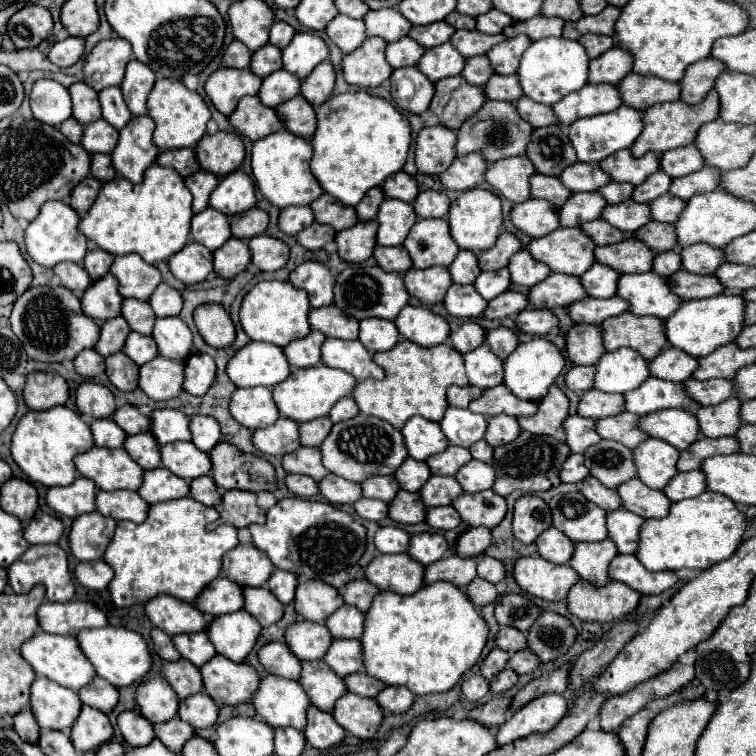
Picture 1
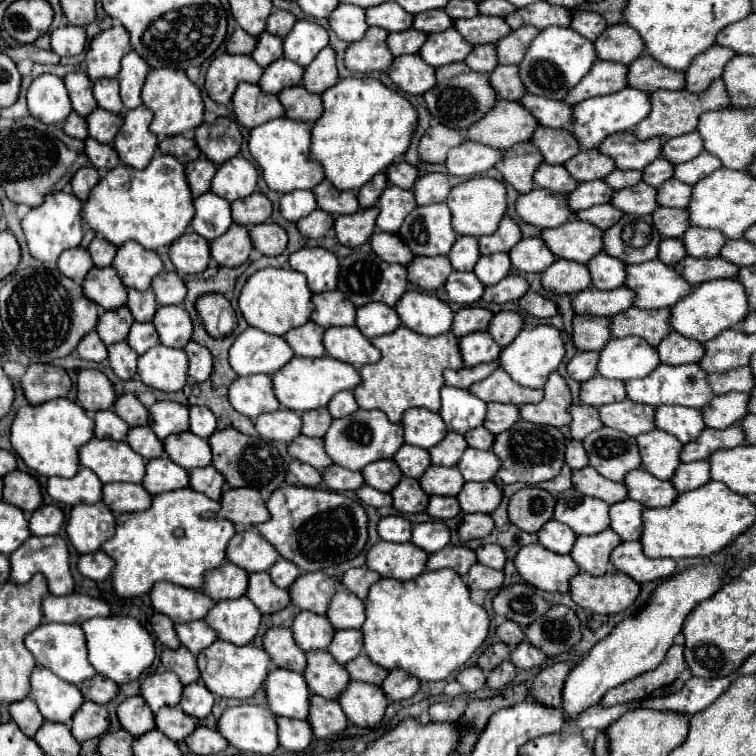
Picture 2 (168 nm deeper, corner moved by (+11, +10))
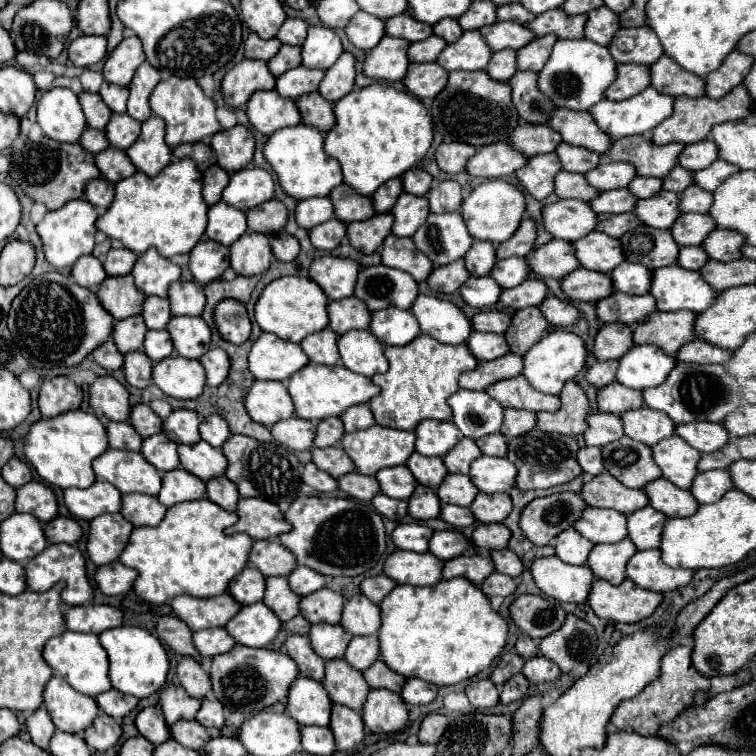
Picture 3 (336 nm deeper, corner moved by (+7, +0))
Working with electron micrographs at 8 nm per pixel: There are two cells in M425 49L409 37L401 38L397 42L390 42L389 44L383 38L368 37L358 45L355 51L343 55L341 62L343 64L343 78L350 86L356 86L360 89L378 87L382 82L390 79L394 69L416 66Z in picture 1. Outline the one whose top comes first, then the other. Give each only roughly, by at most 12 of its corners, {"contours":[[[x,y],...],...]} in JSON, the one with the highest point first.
{"contours":[[[368,37],[343,55],[350,86],[375,88],[390,79],[383,38]],[[409,37],[390,42],[391,68],[416,66],[426,48]]]}

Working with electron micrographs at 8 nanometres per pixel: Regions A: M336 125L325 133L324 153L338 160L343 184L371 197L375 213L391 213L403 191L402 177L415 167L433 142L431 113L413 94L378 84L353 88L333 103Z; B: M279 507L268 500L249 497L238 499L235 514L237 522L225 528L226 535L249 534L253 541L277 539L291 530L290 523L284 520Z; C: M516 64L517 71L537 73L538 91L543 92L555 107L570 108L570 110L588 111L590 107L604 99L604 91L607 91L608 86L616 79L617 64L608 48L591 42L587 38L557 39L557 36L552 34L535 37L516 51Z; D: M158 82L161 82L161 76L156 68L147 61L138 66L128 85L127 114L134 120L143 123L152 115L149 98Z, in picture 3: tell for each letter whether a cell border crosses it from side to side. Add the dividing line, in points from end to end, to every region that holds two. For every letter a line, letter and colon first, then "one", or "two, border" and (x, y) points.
A: two, border (401, 177), (396, 176), (389, 179), (371, 197)
B: one
C: two, border (557, 39), (553, 43), (546, 61), (536, 72)
D: one

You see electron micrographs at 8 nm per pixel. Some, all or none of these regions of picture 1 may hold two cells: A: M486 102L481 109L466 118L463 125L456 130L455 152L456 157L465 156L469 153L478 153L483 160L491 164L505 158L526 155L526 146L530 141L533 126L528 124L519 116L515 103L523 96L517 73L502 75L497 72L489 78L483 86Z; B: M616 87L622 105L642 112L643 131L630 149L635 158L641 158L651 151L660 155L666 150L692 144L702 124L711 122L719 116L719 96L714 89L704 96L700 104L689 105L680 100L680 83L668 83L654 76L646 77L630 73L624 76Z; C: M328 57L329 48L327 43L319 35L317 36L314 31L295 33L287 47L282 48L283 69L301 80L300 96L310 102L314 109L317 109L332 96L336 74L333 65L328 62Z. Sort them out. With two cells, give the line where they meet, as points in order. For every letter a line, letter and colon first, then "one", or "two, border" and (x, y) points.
A: two, border (486, 99), (510, 101), (514, 105)
B: two, border (679, 100), (662, 101), (650, 105), (642, 112)
C: two, border (327, 59), (325, 58), (321, 61), (301, 81)

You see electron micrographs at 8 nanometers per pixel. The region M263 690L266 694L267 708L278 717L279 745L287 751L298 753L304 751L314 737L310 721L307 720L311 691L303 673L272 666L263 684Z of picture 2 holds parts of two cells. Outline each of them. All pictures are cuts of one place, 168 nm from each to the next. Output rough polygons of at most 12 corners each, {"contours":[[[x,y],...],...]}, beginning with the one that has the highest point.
{"contours":[[[272,666],[263,684],[276,717],[306,720],[303,673]],[[278,717],[279,745],[302,752],[313,737],[309,720]]]}

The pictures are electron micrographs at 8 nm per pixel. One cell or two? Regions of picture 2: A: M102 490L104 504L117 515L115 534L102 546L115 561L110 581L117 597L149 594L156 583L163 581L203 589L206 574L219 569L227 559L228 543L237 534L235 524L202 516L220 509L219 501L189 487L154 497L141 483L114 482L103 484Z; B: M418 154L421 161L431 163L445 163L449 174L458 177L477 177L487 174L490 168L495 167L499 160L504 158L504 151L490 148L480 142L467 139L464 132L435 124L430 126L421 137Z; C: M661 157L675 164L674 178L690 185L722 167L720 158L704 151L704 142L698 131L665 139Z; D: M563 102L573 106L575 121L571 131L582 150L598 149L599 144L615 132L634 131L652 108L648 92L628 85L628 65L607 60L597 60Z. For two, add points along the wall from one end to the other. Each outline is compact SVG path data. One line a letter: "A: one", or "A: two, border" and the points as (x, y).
A: two, border (153, 497), (146, 509), (123, 512), (117, 515)
B: two, border (466, 138), (447, 152), (445, 163)
C: two, border (703, 151), (691, 159), (675, 165)
D: two, border (628, 86), (611, 94), (595, 95), (582, 99), (573, 107)

